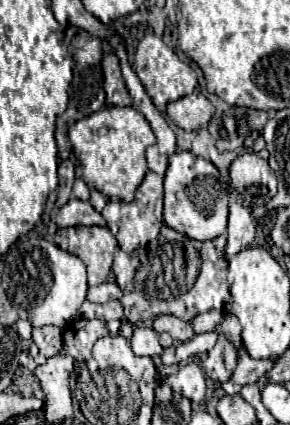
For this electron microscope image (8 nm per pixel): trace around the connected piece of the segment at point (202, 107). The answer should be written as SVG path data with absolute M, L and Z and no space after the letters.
M196 90L188 96L182 96L180 100L170 102L166 114L176 126L184 128L186 132L192 132L200 130L210 122L210 118L214 116L214 106L200 90Z

